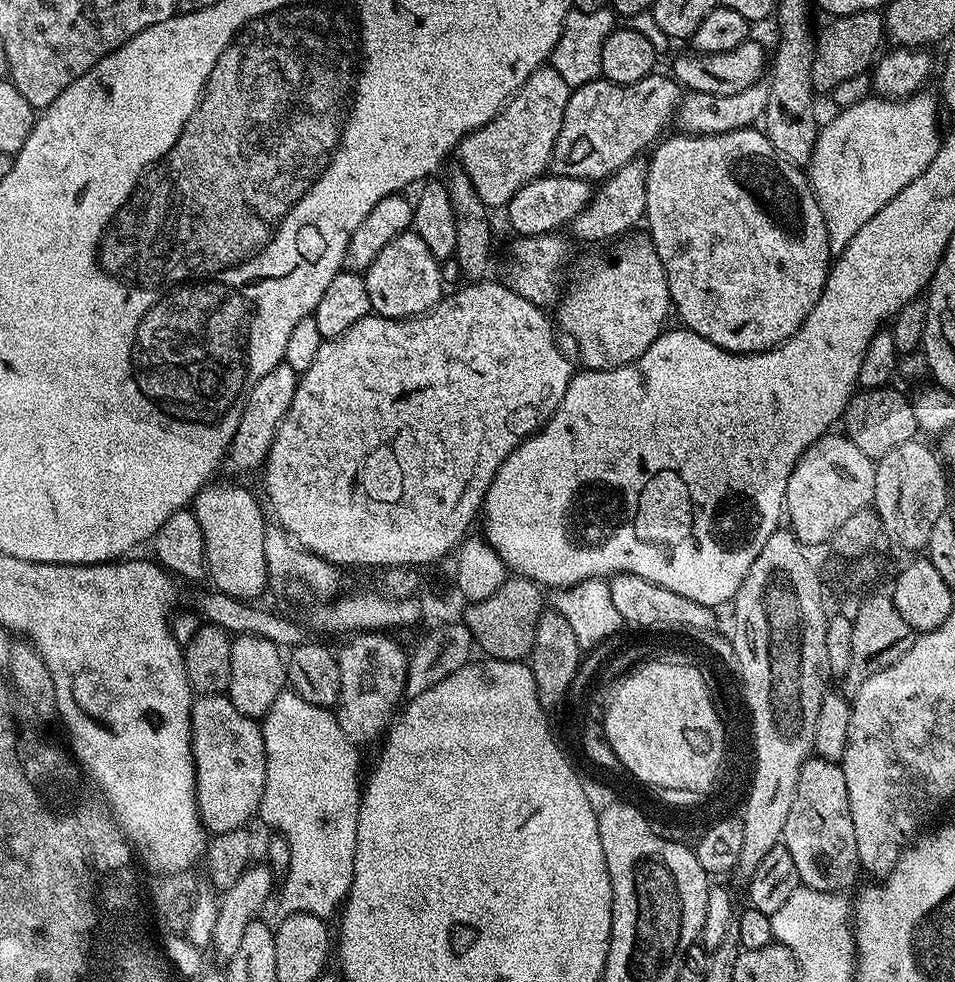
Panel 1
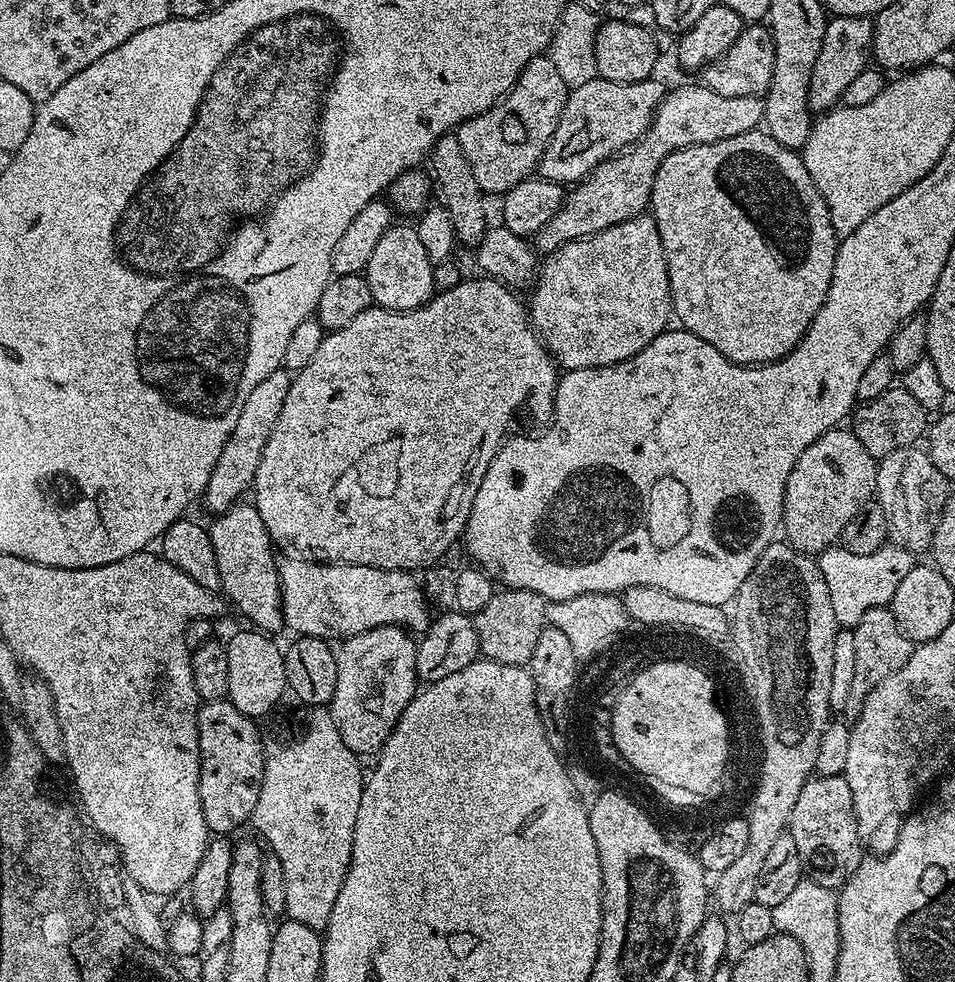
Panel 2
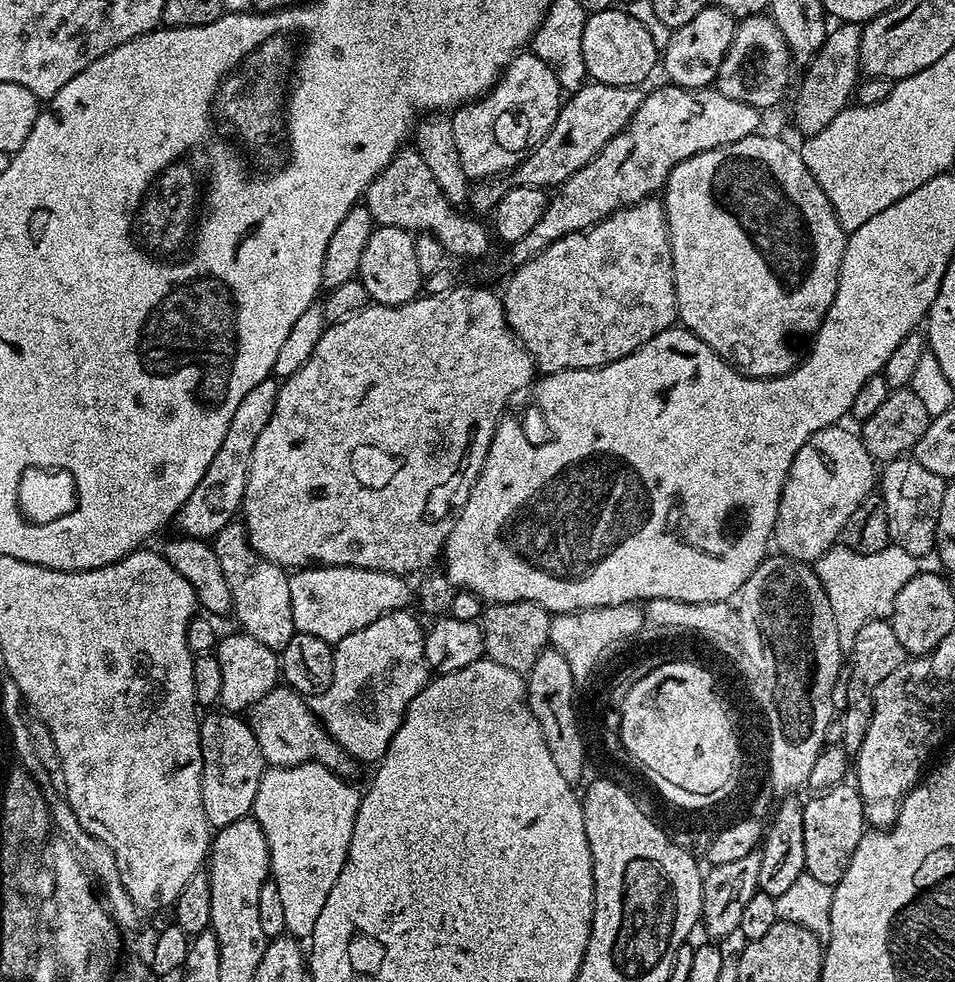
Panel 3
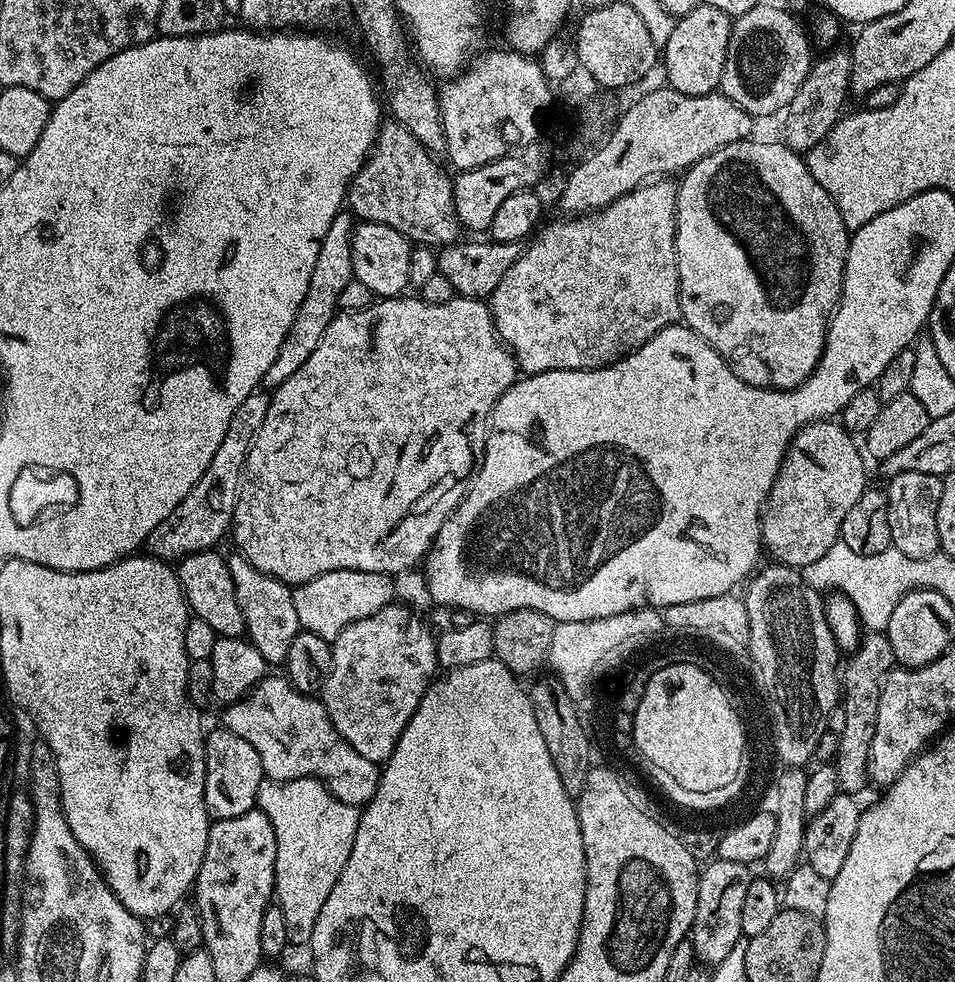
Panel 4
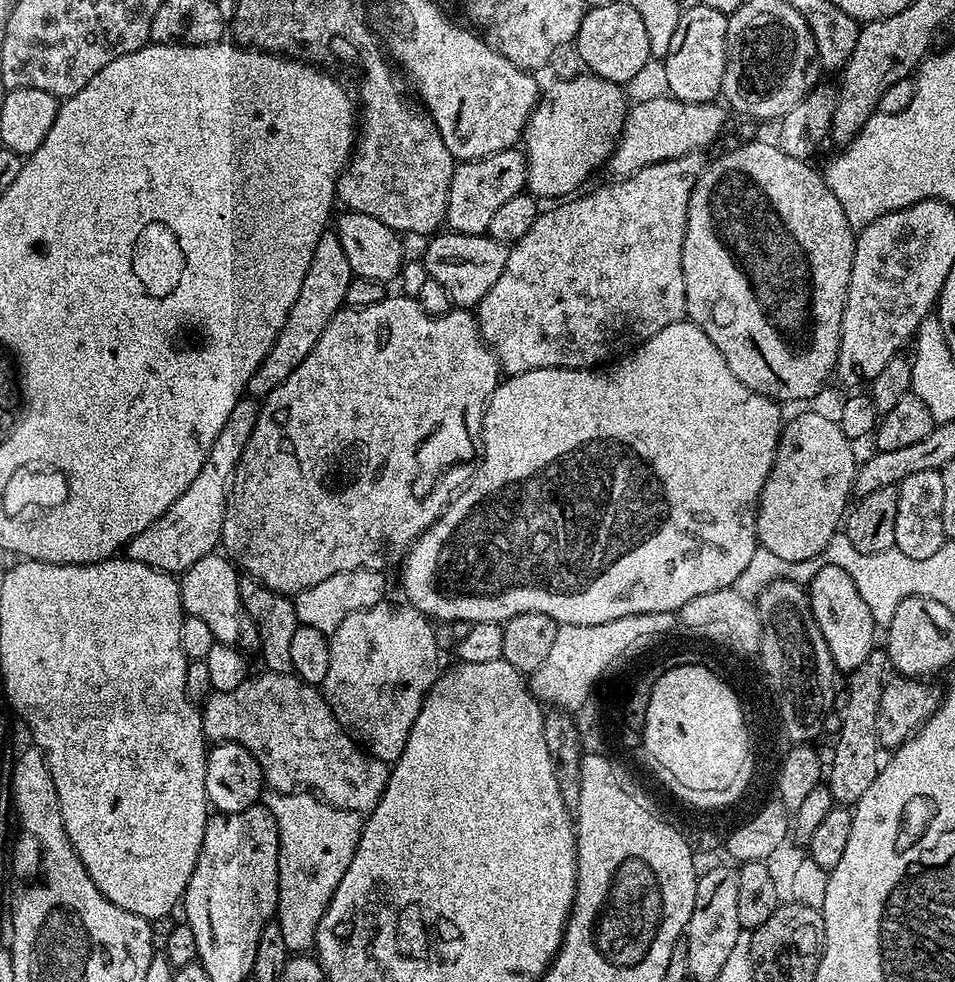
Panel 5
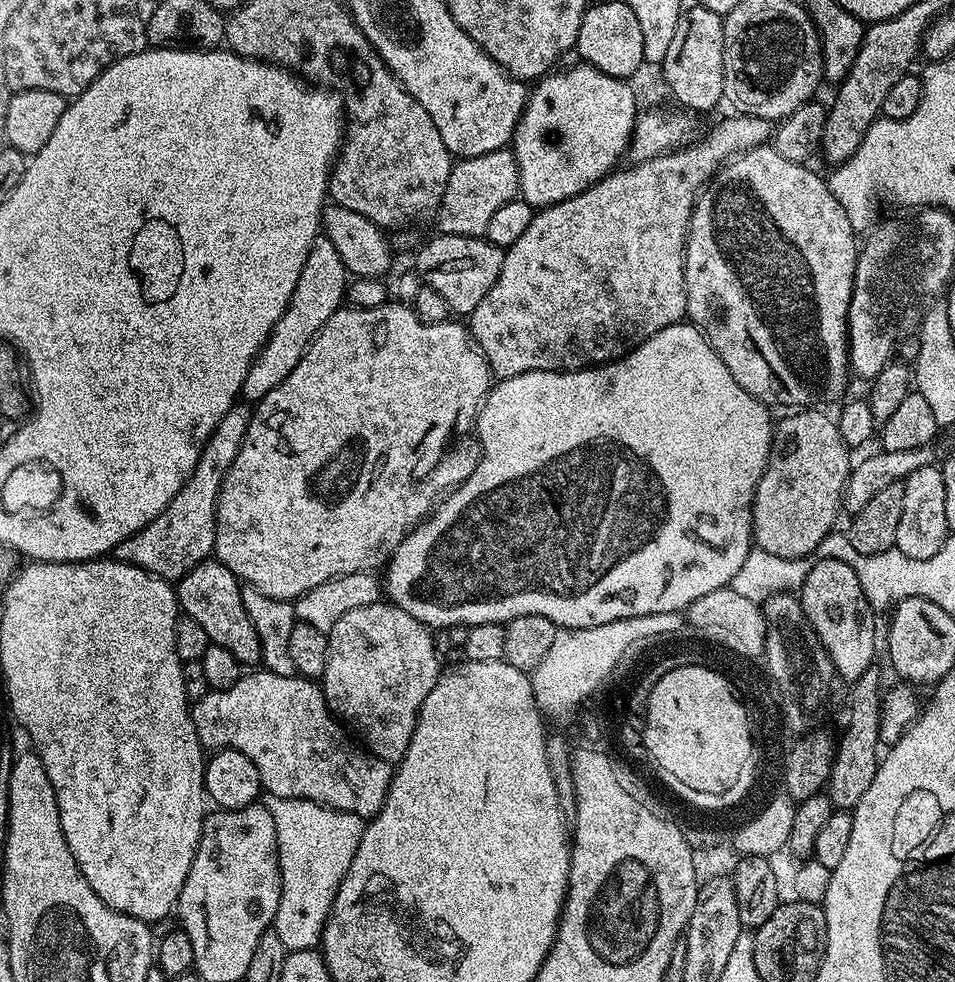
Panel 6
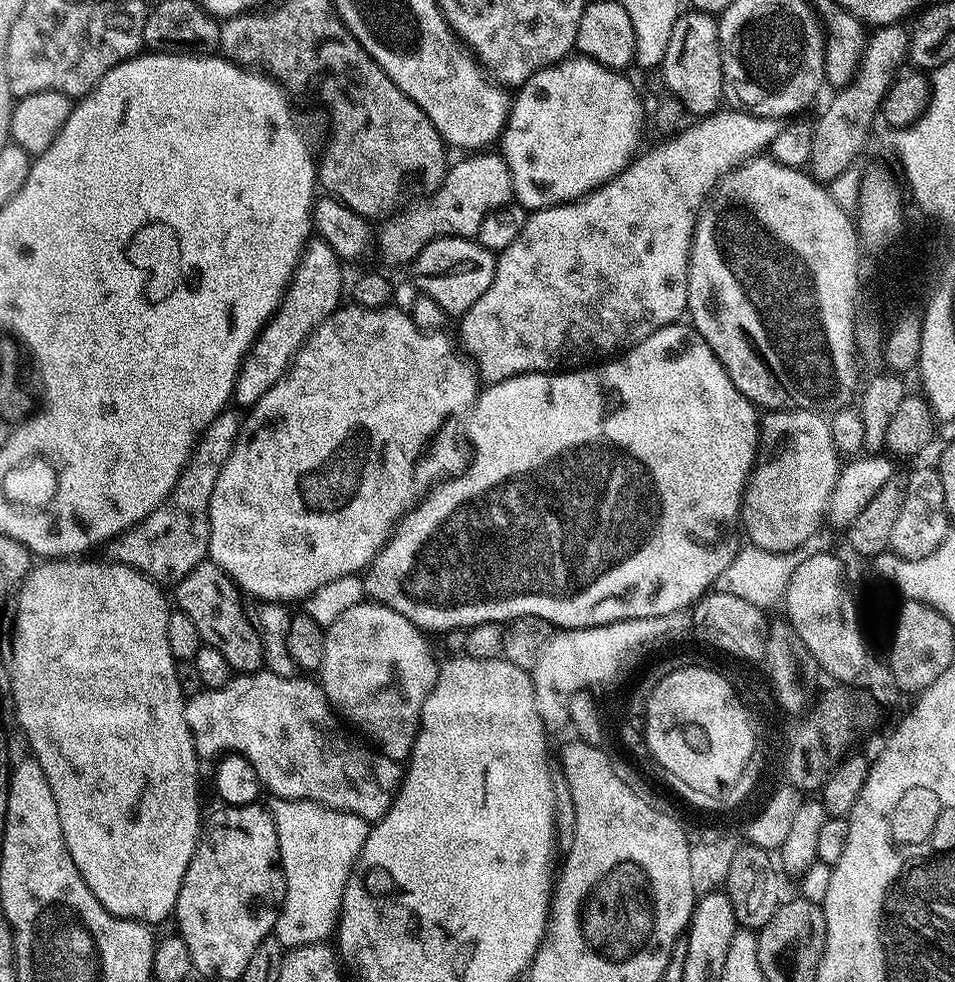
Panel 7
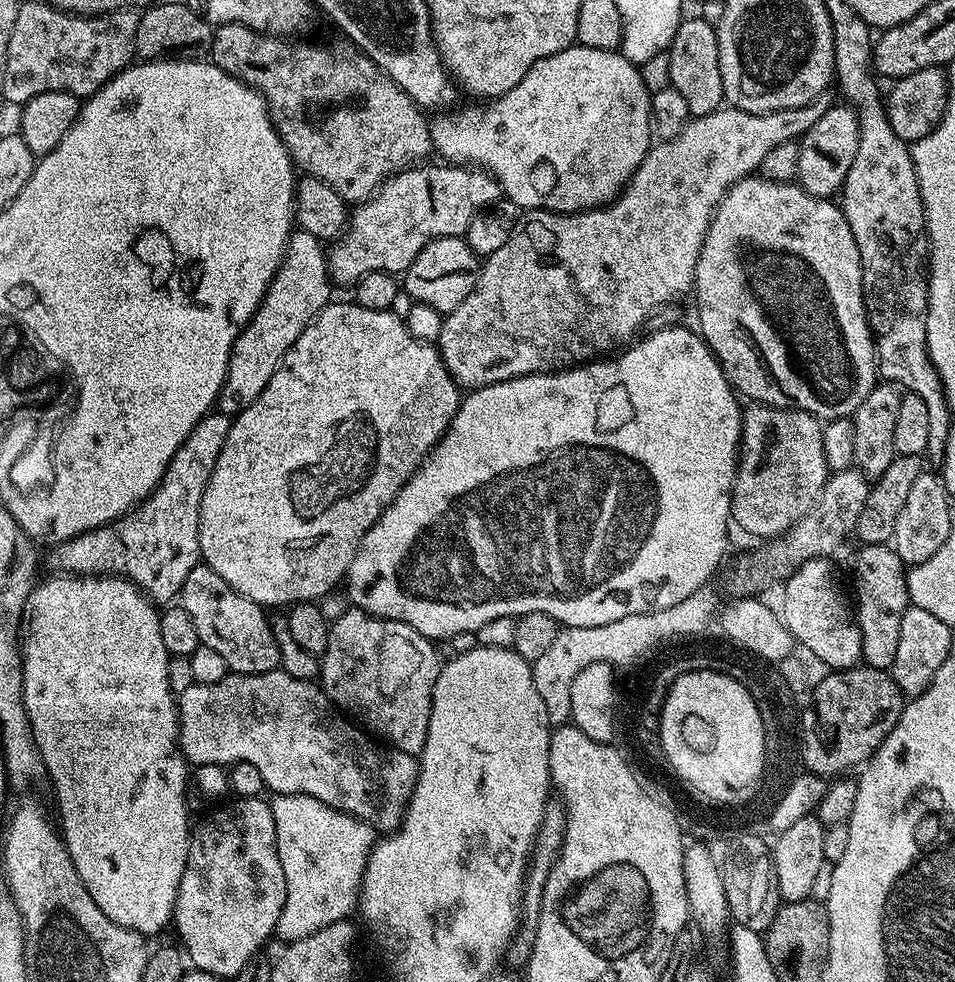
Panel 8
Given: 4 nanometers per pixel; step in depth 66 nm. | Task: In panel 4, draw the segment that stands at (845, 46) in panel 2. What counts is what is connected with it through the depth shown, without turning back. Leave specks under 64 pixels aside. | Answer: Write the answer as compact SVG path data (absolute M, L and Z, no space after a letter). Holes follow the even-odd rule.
M848 50L840 51L825 51L821 55L824 57L821 60L819 57L813 63L811 70L806 74L806 82L802 82L798 94L794 94L787 106L786 115L783 117L785 120L782 140L793 152L807 154L814 146L818 146L818 142L822 142L822 138L826 138L826 134L830 134L832 127L845 115L844 103L850 100L852 87L852 53Z

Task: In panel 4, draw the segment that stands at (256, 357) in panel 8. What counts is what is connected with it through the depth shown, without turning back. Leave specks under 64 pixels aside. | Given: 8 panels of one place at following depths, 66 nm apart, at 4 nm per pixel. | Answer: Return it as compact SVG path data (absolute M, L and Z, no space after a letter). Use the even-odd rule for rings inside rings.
M342 210L330 222L330 230L326 230L326 238L320 243L318 262L314 262L314 274L310 274L310 286L306 290L306 298L302 298L302 306L298 306L298 314L288 331L288 337L278 350L278 358L274 358L270 370L266 370L262 381L265 389L277 388L290 374L295 374L302 362L314 354L314 346L322 334L326 334L326 326L330 326L332 317L338 312L338 294L353 280L352 275L352 229L354 220L347 211Z

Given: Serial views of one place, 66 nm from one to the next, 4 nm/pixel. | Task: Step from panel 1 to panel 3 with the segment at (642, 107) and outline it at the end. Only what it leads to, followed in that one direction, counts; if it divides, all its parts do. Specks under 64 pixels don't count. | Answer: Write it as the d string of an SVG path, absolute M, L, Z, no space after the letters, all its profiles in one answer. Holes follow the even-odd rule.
M595 82L585 83L576 92L571 93L570 100L562 104L562 118L546 134L546 138L521 160L514 169L515 179L521 184L530 184L534 188L551 189L566 182L586 162L590 162L634 118L640 103L644 101L645 93L639 87L610 86Z

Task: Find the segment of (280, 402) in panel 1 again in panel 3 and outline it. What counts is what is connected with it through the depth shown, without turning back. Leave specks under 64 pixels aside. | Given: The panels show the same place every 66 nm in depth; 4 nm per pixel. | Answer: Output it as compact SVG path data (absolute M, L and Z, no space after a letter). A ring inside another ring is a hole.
M269 378L258 382L246 398L234 410L234 418L230 418L230 430L226 430L226 438L222 438L222 446L218 446L218 454L214 454L214 462L206 470L202 482L194 486L194 494L178 513L179 531L186 536L197 536L199 540L215 538L227 524L237 519L244 502L246 478L250 470L250 458L254 454L254 442L258 442L258 434L262 434L266 422L270 422L270 414L274 414L274 402L278 402L280 384Z

